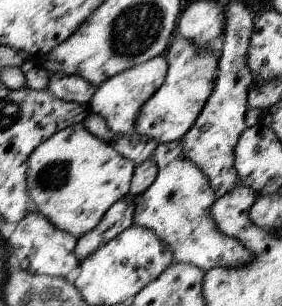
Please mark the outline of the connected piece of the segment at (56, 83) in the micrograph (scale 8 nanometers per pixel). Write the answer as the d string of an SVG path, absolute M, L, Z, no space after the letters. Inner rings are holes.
M49 72L50 82L47 89L57 98L67 102L89 105L95 95L96 87L78 75L65 75L60 72Z

